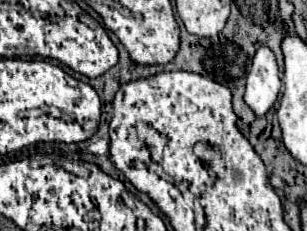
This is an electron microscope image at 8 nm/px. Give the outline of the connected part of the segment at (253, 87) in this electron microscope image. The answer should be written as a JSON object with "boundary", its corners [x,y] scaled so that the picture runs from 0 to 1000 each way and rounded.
{"boundary":[[[857,195],[831,229],[824,290],[805,325],[792,437],[837,506],[863,506],[870,481],[902,437],[909,385],[915,385],[915,333],[909,333],[896,238],[876,203]]]}

